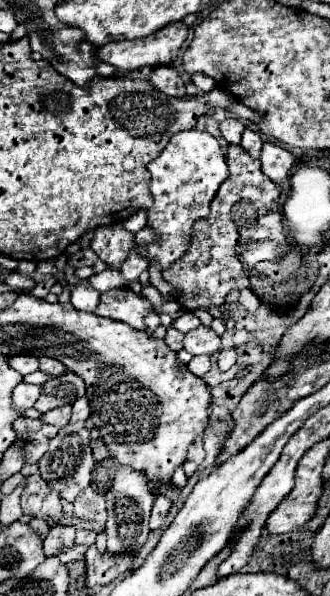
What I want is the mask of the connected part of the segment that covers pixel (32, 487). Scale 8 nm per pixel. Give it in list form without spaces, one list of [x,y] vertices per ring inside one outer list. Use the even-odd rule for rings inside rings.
[[[39,473],[27,477],[27,485],[21,495],[21,509],[23,509],[23,513],[27,513],[31,517],[43,519],[51,527],[57,525],[59,521],[55,521],[55,519],[59,519],[63,515],[57,493],[53,493],[47,487],[47,483],[39,477]]]

